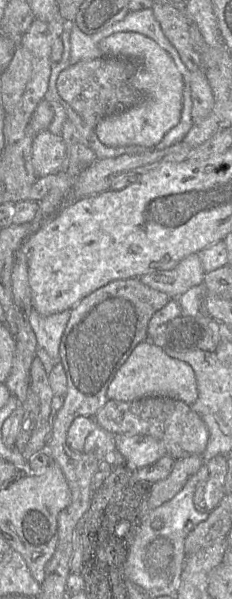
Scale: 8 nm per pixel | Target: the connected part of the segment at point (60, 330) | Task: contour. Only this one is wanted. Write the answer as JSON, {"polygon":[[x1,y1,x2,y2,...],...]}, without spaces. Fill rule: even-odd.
{"polygon":[[32,310,29,316,30,326,35,334,37,348,46,351,49,357,58,361,60,342,70,319,71,310,42,316]]}

